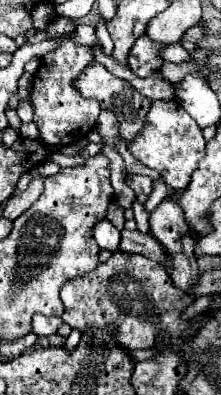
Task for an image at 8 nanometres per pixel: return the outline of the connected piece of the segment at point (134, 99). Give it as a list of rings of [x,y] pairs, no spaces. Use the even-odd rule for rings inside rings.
[[[98,62],[90,64],[86,68],[86,72],[80,74],[80,80],[76,80],[76,88],[80,90],[82,96],[100,100],[102,108],[106,108],[106,110],[110,110],[110,112],[116,114],[116,118],[120,122],[120,128],[124,128],[124,140],[132,142],[140,134],[140,130],[146,126],[144,120],[146,120],[146,114],[148,114],[152,102],[148,98],[140,96],[140,92],[136,92],[126,80],[122,80],[122,78],[114,76],[112,72],[108,72],[102,64],[98,64]],[[140,108],[142,108],[142,122],[140,122]]]

